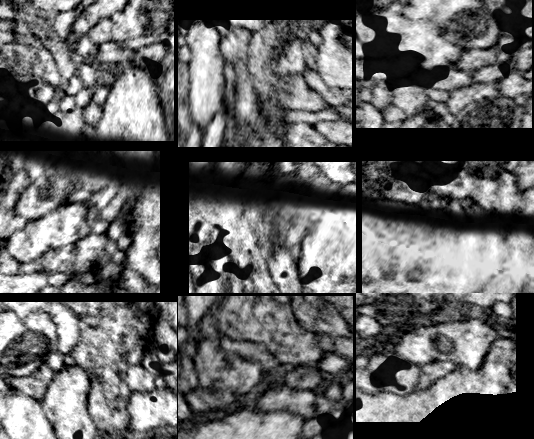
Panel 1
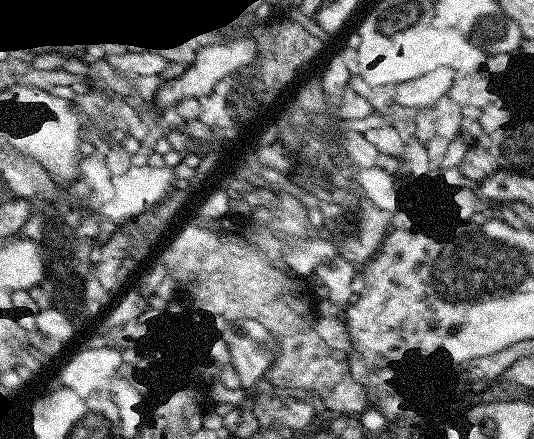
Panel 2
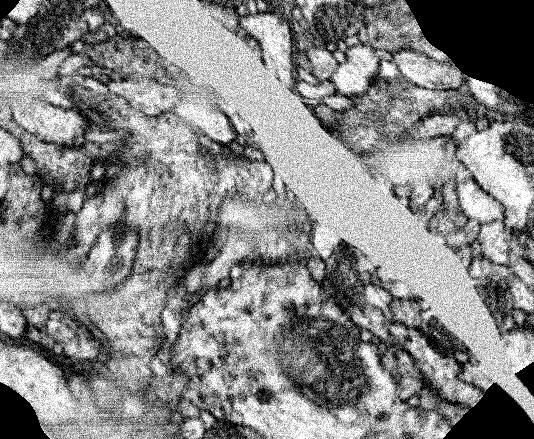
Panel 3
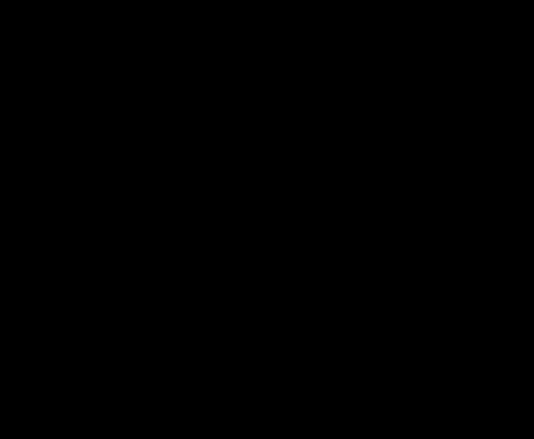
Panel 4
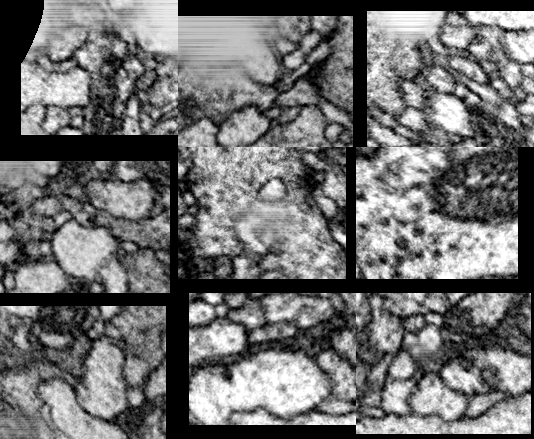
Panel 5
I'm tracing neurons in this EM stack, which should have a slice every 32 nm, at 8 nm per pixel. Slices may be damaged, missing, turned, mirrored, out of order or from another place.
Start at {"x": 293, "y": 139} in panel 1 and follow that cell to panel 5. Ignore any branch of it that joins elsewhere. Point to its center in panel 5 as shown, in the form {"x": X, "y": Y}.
{"x": 440, "y": 81}

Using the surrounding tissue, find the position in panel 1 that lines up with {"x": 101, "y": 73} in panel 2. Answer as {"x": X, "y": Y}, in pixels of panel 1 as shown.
{"x": 25, "y": 17}

